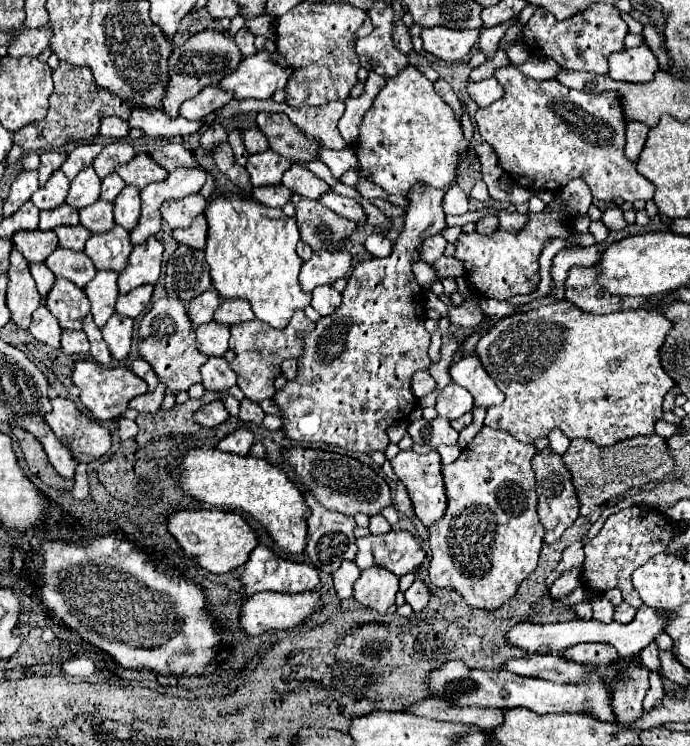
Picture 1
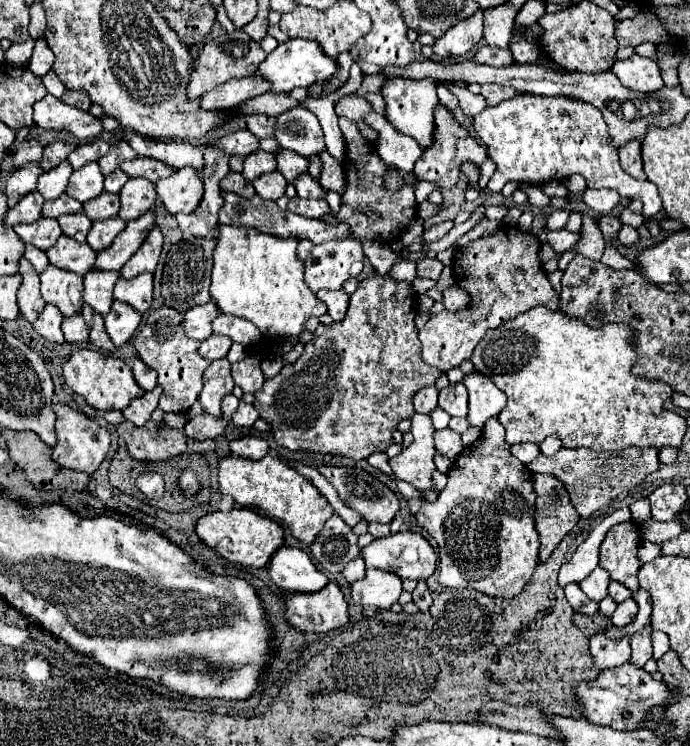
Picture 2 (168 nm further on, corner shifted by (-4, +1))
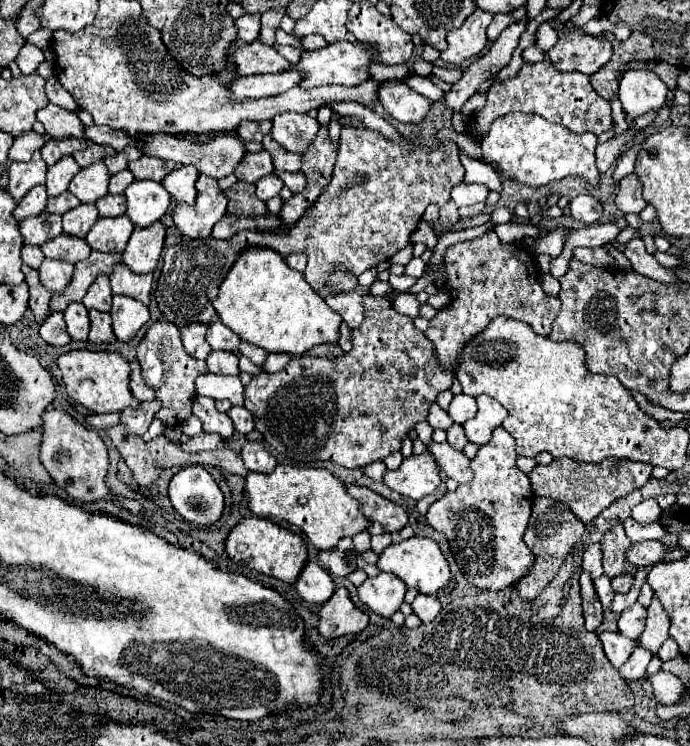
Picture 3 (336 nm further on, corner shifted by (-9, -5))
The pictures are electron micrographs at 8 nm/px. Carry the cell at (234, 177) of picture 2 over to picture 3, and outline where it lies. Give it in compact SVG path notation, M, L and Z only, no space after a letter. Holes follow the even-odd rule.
M237 182L233 188L225 190L225 196L229 200L227 210L237 216L261 216L267 212L267 206L263 200L257 200L255 196L255 184Z

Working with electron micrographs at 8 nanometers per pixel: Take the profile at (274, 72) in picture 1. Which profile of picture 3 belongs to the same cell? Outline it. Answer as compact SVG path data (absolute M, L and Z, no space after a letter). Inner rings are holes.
M335 42L325 48L313 50L313 52L301 52L301 58L297 64L291 64L287 70L297 70L301 74L299 88L315 88L315 86L327 86L327 84L341 84L341 86L353 86L361 84L369 78L367 68L371 64L371 50L369 46L361 42Z

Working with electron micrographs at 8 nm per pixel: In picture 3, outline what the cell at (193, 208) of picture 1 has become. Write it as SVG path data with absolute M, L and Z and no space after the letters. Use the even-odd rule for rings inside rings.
M183 166L181 170L173 170L169 176L165 176L165 180L161 184L179 204L195 204L197 176L199 176L197 168Z

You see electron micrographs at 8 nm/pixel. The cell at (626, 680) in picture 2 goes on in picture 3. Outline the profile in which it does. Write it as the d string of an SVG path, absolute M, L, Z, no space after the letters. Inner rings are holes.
M637 646L635 652L631 654L631 658L619 668L621 678L625 682L641 682L641 680L645 680L647 678L647 670L645 668L647 668L649 662L651 662L651 654L645 648Z

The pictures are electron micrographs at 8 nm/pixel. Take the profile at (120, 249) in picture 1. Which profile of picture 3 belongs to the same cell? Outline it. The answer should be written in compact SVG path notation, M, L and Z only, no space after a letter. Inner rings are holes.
M127 216L117 218L99 218L95 226L87 234L87 244L99 252L123 252L129 236L133 232L133 224Z

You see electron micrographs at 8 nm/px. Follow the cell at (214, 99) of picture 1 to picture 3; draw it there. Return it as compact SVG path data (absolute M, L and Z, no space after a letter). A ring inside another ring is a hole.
M277 72L277 74L265 74L265 76L249 76L249 78L237 78L229 84L229 92L233 100L251 100L251 98L267 98L277 96L281 92L287 92L289 88L297 86L301 80L301 74L297 72Z

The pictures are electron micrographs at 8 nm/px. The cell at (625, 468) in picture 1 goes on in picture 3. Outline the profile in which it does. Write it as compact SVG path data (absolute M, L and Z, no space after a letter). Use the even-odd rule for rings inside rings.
M555 458L549 466L537 464L531 470L529 480L531 480L531 488L535 496L549 496L567 504L575 512L575 516L579 516L579 520L587 524L595 516L599 516L599 512L611 506L615 500L645 486L651 478L651 472L653 472L653 466L645 462L609 458L599 464L589 464L589 462L577 462L567 458Z

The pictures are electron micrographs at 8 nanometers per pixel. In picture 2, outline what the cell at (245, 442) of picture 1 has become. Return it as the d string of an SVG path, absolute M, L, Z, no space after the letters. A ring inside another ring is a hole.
M244 436L244 438L232 440L230 450L232 450L234 456L248 458L248 460L260 460L268 454L270 448L268 448L266 440L260 438L260 436Z

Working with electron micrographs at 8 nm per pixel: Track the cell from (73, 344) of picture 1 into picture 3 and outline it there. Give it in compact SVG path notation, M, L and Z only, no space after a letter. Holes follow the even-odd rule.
M71 302L63 314L65 314L65 324L67 324L69 336L73 340L87 340L87 336L89 336L87 308L81 302Z

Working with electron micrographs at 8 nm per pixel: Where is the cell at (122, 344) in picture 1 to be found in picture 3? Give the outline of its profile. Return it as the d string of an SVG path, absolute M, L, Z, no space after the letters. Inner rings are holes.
M113 296L113 332L119 342L129 342L149 320L149 308L129 296Z

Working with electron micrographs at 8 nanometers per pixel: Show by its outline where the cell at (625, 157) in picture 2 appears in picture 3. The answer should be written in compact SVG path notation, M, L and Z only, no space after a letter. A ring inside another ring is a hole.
M629 174L619 182L619 192L617 192L615 204L623 214L631 214L631 212L639 214L647 206L645 198L643 198L643 184L641 184L639 176Z

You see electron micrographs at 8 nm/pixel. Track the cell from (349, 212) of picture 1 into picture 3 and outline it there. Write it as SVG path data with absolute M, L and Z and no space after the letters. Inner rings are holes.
M277 172L277 176L285 182L285 186L291 190L291 192L303 192L305 186L307 186L307 180L305 180L305 174L297 172L297 174L289 174L289 172Z

